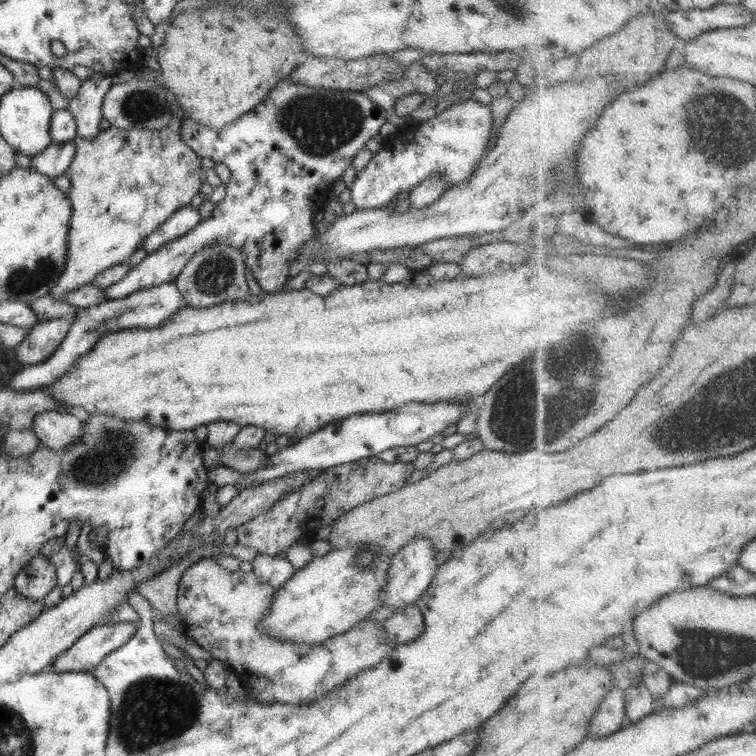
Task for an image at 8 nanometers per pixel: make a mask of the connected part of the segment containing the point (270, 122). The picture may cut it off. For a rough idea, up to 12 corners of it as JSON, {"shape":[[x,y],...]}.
{"shape":[[282,80],[182,140],[231,170],[193,231],[109,300],[175,283],[210,245],[282,292],[298,251],[387,122],[366,91]]}

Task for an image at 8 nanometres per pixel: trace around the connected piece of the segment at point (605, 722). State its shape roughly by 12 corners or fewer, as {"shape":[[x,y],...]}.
{"shape":[[614,687],[592,720],[591,737],[624,729],[627,692]]}

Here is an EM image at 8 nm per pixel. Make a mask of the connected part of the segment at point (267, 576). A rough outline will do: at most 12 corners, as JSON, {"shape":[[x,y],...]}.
{"shape":[[258,553],[252,572],[280,588],[296,572],[288,559]]}

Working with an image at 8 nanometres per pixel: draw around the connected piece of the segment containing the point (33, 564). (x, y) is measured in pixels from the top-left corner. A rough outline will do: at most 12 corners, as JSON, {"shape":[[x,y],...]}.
{"shape":[[36,555],[13,588],[34,600],[57,585],[54,564]]}

